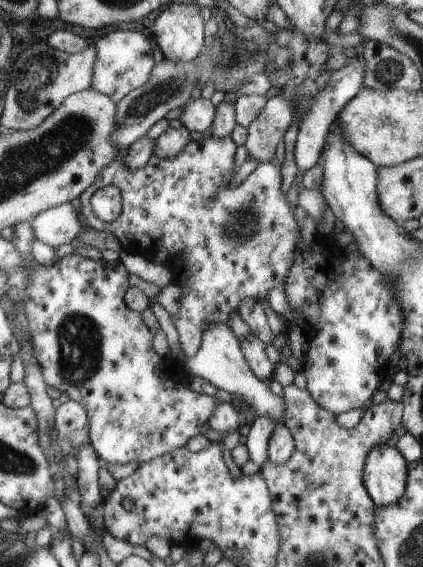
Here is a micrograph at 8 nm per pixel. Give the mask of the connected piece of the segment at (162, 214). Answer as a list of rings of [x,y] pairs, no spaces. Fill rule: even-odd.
[[[211,136],[208,137],[208,139],[201,138],[197,141],[190,140],[189,144],[185,146],[185,149],[182,149],[182,152],[178,153],[177,157],[166,157],[166,159],[162,159],[162,157],[156,157],[156,155],[152,153],[152,155],[150,155],[150,160],[146,161],[146,165],[140,167],[140,169],[136,169],[136,171],[134,171],[134,169],[128,169],[121,160],[116,159],[106,165],[106,167],[102,169],[101,175],[97,176],[93,184],[91,184],[89,188],[86,188],[85,192],[82,192],[81,196],[76,199],[77,212],[80,216],[82,215],[85,218],[88,225],[87,227],[95,231],[104,231],[114,235],[118,242],[122,242],[123,251],[138,254],[144,259],[150,259],[156,254],[156,251],[162,247],[167,251],[165,266],[170,272],[171,279],[169,283],[178,286],[180,289],[180,307],[177,313],[176,311],[173,313],[175,315],[170,316],[170,320],[178,333],[178,342],[186,358],[194,356],[194,353],[197,353],[198,349],[201,347],[202,333],[205,332],[206,328],[216,324],[228,326],[228,315],[233,311],[237,312],[240,299],[243,297],[252,297],[254,302],[260,304],[262,300],[267,300],[265,293],[269,289],[272,289],[272,287],[278,288],[284,283],[284,279],[288,277],[290,267],[292,267],[292,263],[294,263],[294,261],[292,261],[292,251],[294,251],[294,245],[298,245],[298,223],[296,223],[296,219],[292,217],[292,213],[290,213],[290,209],[288,209],[288,205],[286,205],[282,193],[278,191],[278,189],[280,189],[280,183],[282,183],[280,171],[278,171],[274,165],[270,164],[270,162],[259,162],[256,168],[248,174],[239,185],[231,185],[230,182],[234,177],[234,173],[236,173],[236,171],[232,170],[236,147],[233,138],[230,136],[223,137],[222,139]],[[106,185],[116,187],[121,194],[120,213],[110,222],[102,222],[100,219],[96,219],[92,213],[92,209],[90,209],[89,203],[92,193],[94,193],[96,189],[105,187]]]

